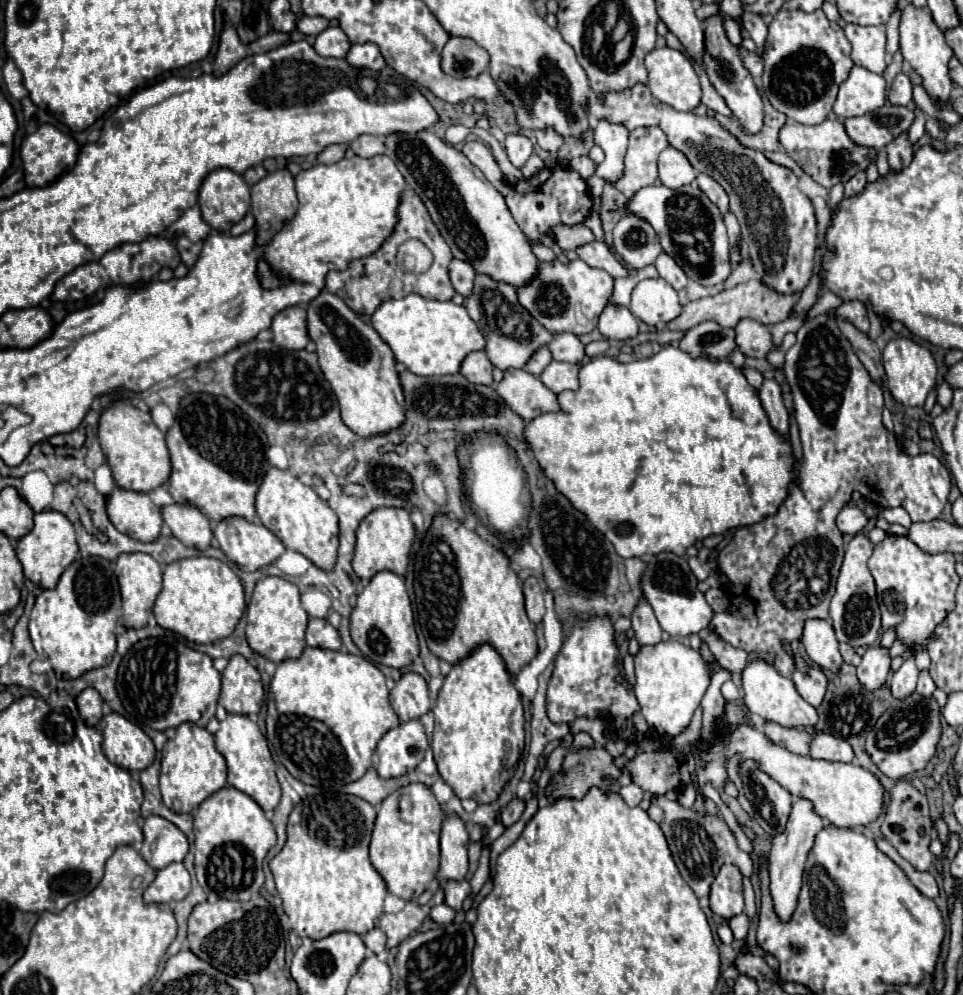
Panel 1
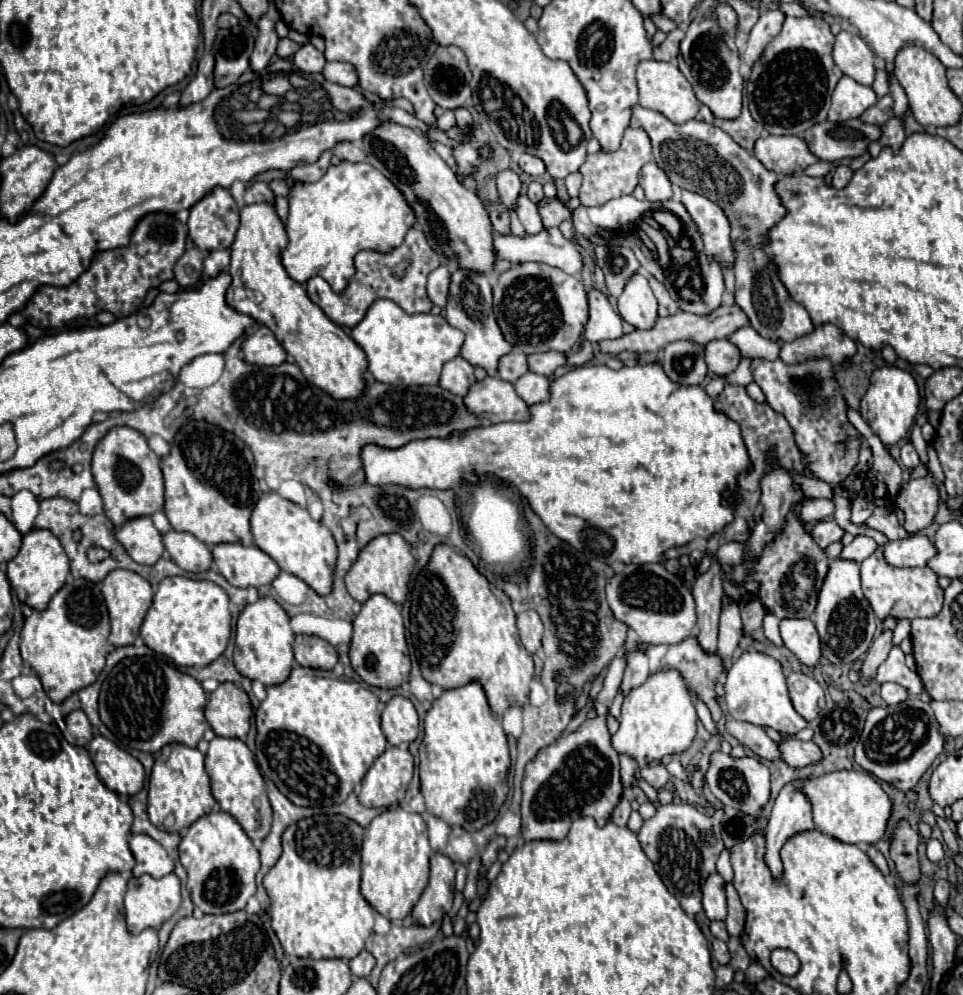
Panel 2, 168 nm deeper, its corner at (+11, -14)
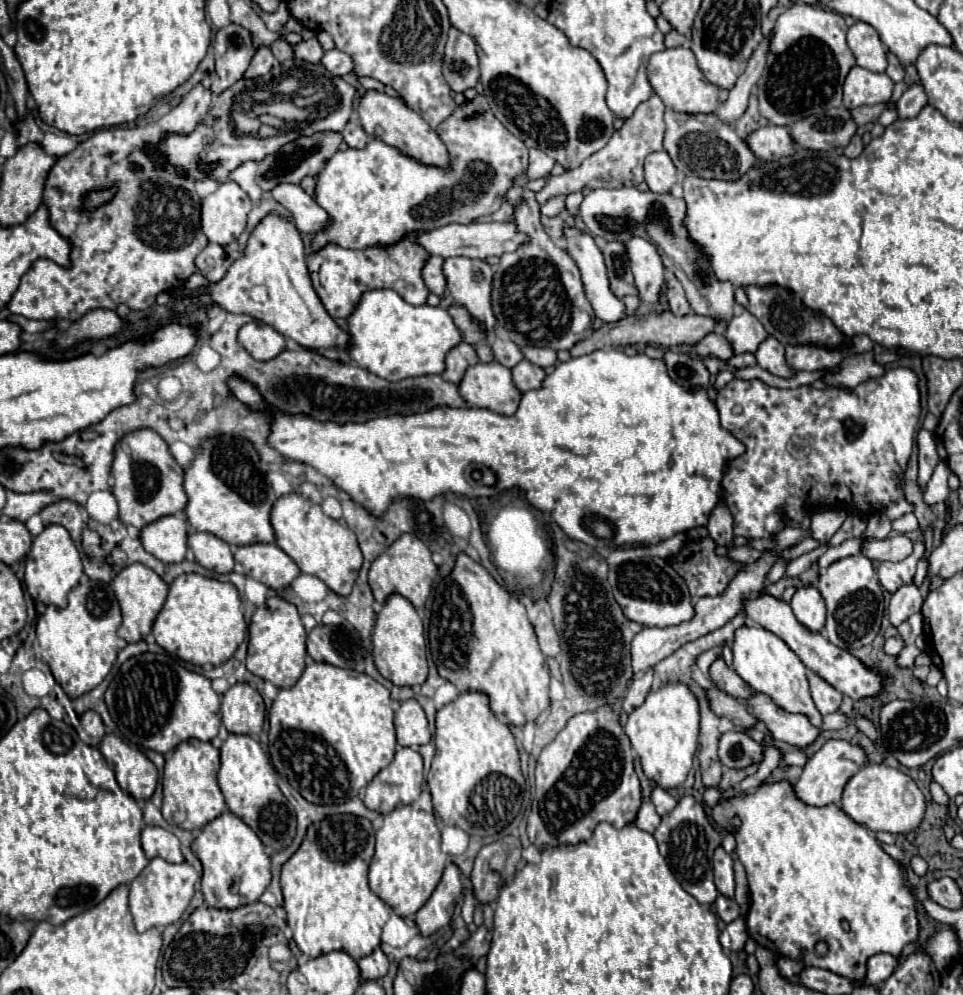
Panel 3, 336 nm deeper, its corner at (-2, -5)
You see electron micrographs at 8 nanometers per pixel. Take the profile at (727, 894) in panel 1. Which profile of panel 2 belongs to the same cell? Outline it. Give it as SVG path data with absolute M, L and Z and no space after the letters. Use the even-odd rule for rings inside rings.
M711 874L703 888L703 910L709 920L725 920L727 916L727 898L725 882L719 874Z

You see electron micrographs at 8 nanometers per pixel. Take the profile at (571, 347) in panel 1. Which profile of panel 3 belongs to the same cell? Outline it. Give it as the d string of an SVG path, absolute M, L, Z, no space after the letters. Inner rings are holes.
M522 347L520 349L524 359L538 367L552 367L556 363L556 351L552 349L542 349L542 347Z

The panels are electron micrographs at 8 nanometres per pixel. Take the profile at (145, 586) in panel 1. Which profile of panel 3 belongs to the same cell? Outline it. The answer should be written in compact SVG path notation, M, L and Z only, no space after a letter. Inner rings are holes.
M132 563L116 575L116 579L112 581L112 589L114 589L114 595L116 595L116 599L120 603L120 609L122 609L122 625L118 629L118 635L128 643L144 641L144 637L152 629L152 623L154 623L156 615L160 613L160 609L166 601L168 585L146 565Z

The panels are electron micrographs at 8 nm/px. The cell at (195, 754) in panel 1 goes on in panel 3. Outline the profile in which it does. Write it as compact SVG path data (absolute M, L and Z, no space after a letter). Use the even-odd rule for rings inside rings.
M198 739L180 743L168 755L162 775L164 787L162 815L166 817L166 821L170 821L170 825L178 825L188 831L198 831L226 811L226 801L216 783L218 769L220 769L220 751L212 747L212 743L204 743Z

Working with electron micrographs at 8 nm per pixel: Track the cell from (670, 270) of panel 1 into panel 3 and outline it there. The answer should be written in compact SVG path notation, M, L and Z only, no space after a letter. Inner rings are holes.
M668 275L666 281L668 281L668 305L670 305L670 311L674 315L688 315L690 313L690 303L686 301L686 295L684 295L684 289L682 289L680 281L674 275Z

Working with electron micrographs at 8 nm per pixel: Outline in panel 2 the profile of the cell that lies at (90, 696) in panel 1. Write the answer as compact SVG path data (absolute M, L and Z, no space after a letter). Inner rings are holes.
M83 710L71 712L65 720L67 720L67 730L75 738L75 744L77 746L85 746L93 738L91 722L89 722L89 718L87 718L87 714Z

